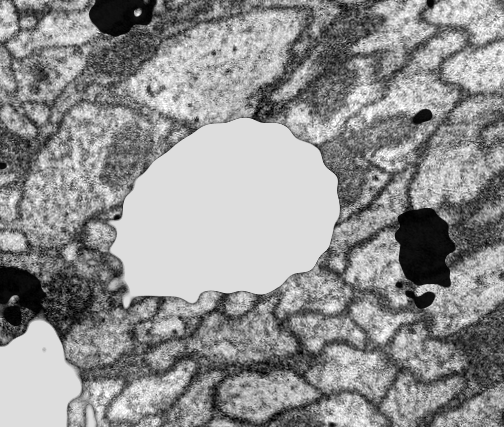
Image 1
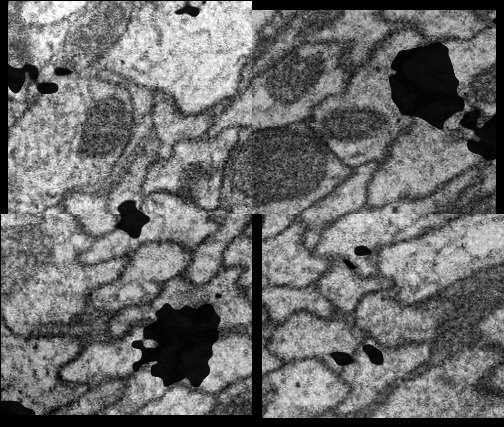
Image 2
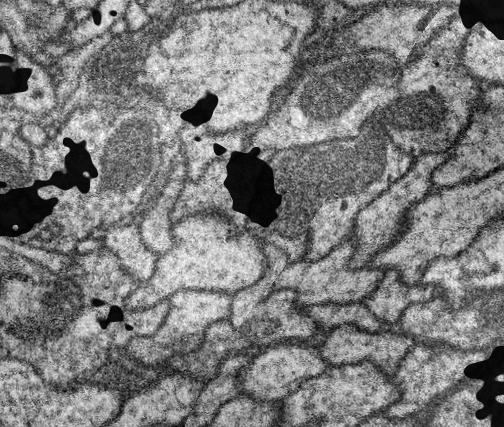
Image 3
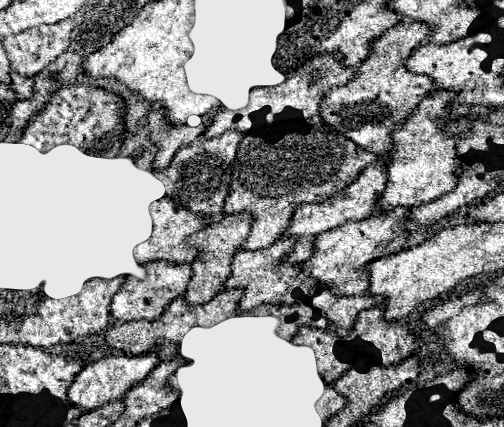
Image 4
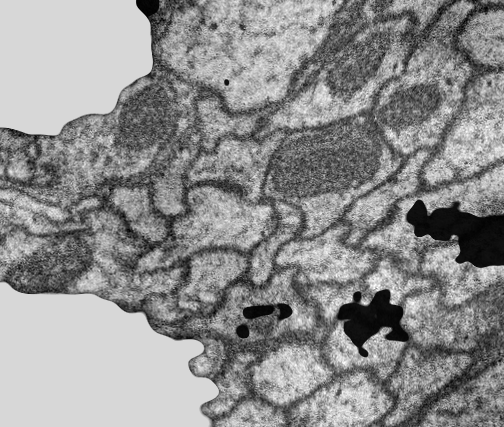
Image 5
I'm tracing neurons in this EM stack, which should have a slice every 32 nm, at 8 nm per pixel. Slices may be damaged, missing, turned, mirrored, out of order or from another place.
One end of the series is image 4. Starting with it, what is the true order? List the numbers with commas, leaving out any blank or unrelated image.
4, 1, 2, 5, 3

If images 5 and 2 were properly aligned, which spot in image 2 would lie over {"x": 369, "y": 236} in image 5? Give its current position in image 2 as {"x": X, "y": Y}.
{"x": 332, "y": 234}

